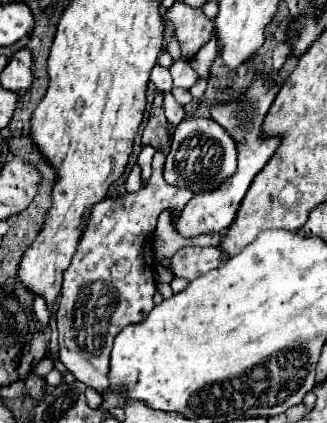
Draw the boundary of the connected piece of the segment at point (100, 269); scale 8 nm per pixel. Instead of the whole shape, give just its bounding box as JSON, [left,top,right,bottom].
[56,150,192,392]

